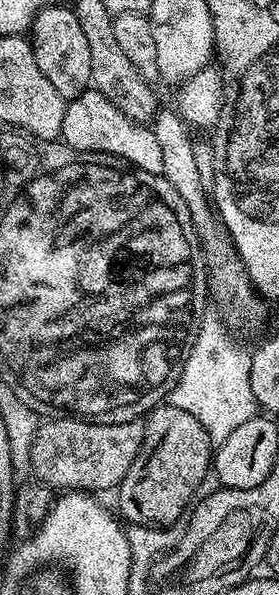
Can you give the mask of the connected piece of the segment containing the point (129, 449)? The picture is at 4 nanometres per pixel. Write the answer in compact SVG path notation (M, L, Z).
M52 418L49 424L44 422L39 425L33 442L32 468L36 480L53 490L85 490L90 494L100 494L103 488L115 489L122 478L126 478L143 446L144 424L140 420L131 420L128 424L93 424L79 418Z

